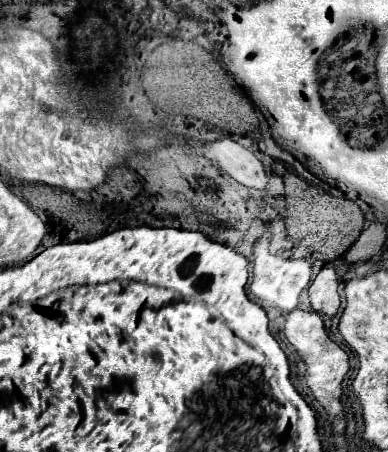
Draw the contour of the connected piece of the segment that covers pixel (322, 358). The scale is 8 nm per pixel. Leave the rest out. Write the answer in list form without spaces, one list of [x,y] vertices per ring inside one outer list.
[[[294,310],[286,316],[286,330],[284,330],[288,342],[296,348],[296,352],[300,354],[300,358],[306,364],[306,386],[310,388],[312,396],[316,398],[316,402],[324,408],[324,412],[328,414],[328,418],[332,420],[332,416],[336,416],[332,420],[332,426],[344,426],[342,420],[342,404],[340,404],[340,396],[342,396],[342,378],[348,372],[348,356],[346,352],[334,344],[328,334],[324,332],[324,322],[316,312],[304,312],[304,310]]]

